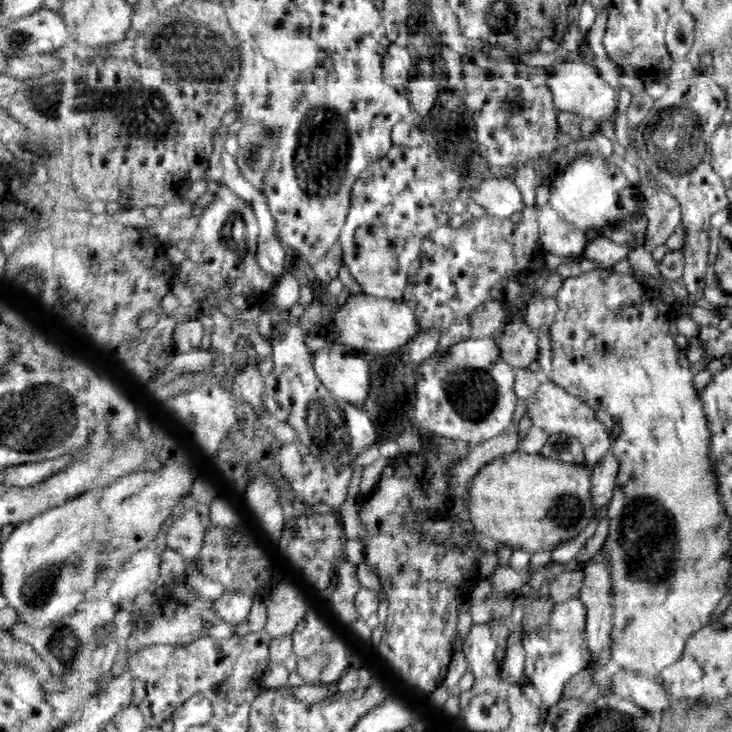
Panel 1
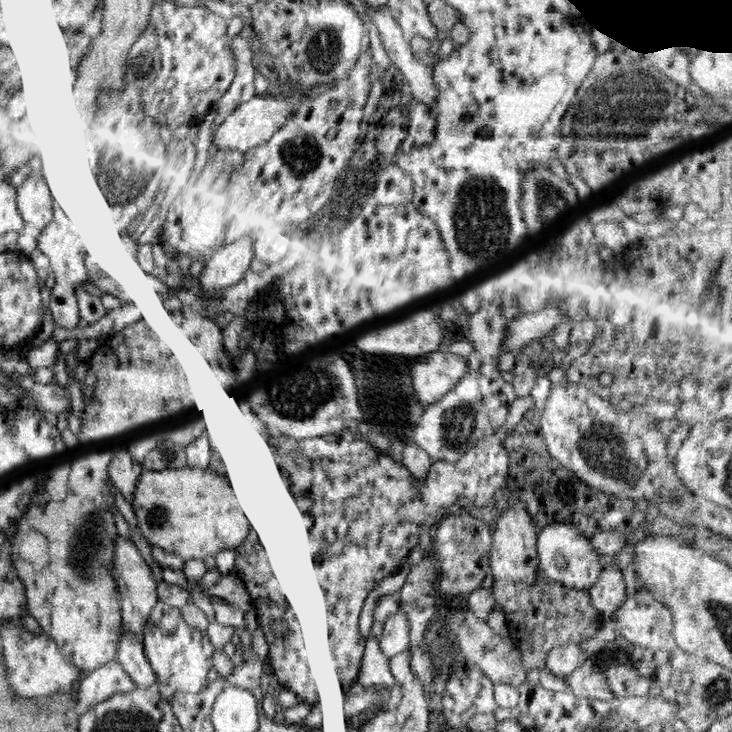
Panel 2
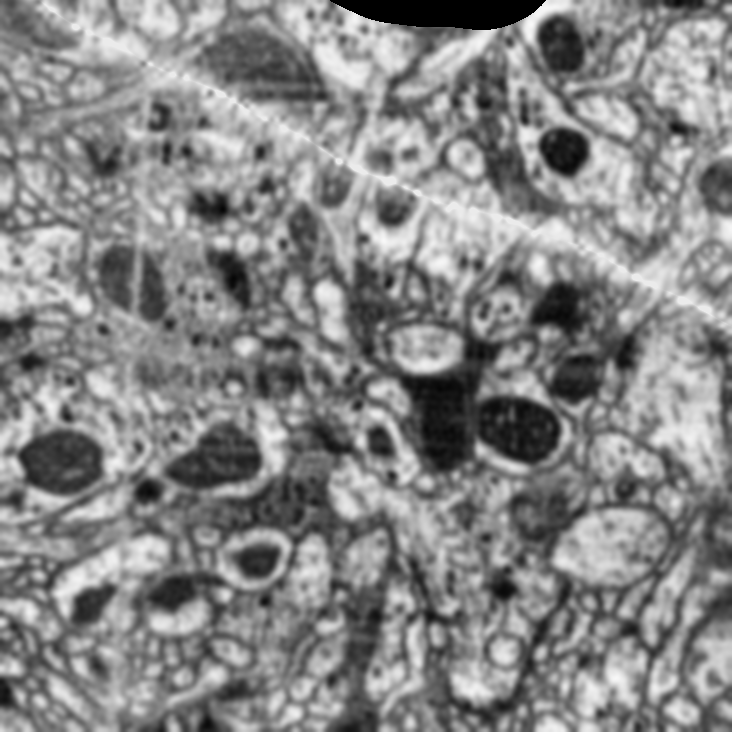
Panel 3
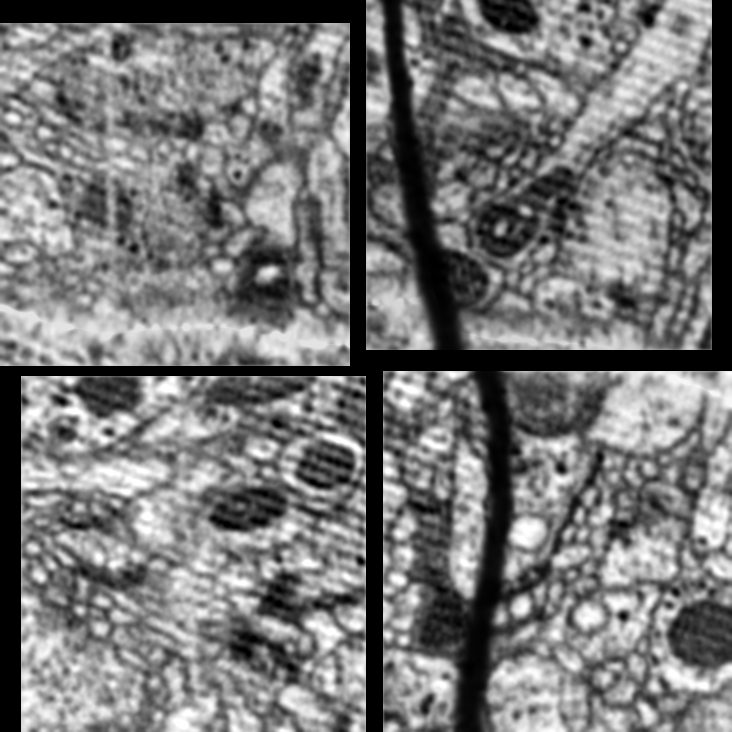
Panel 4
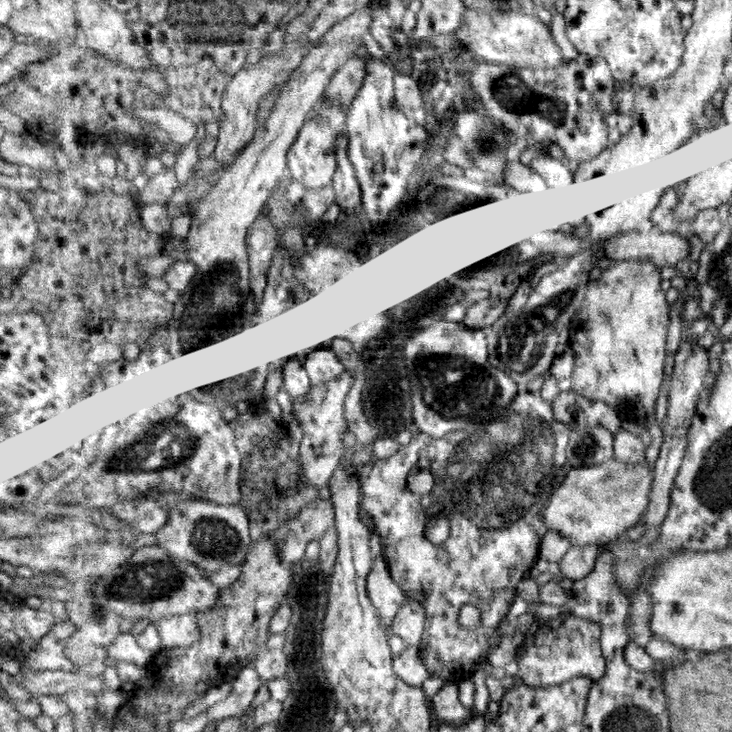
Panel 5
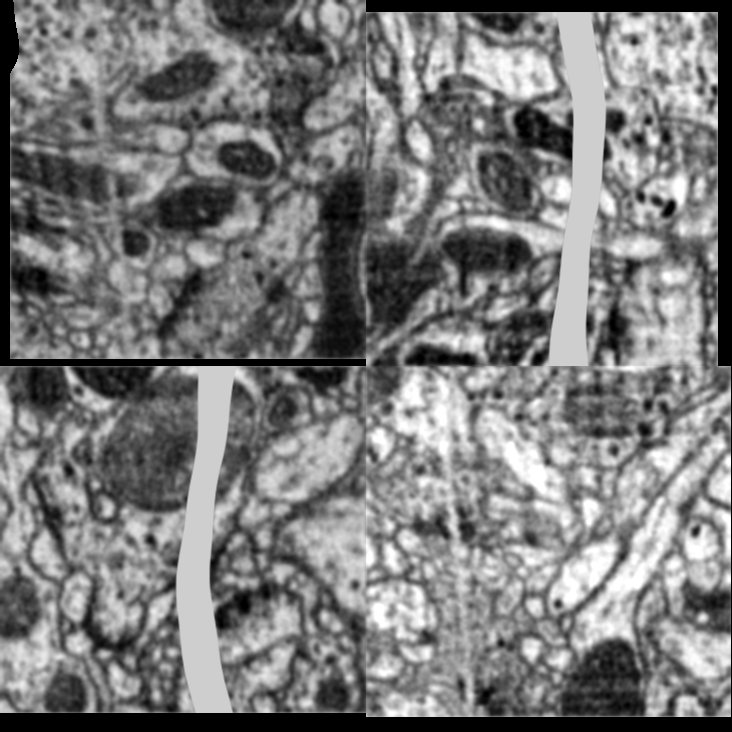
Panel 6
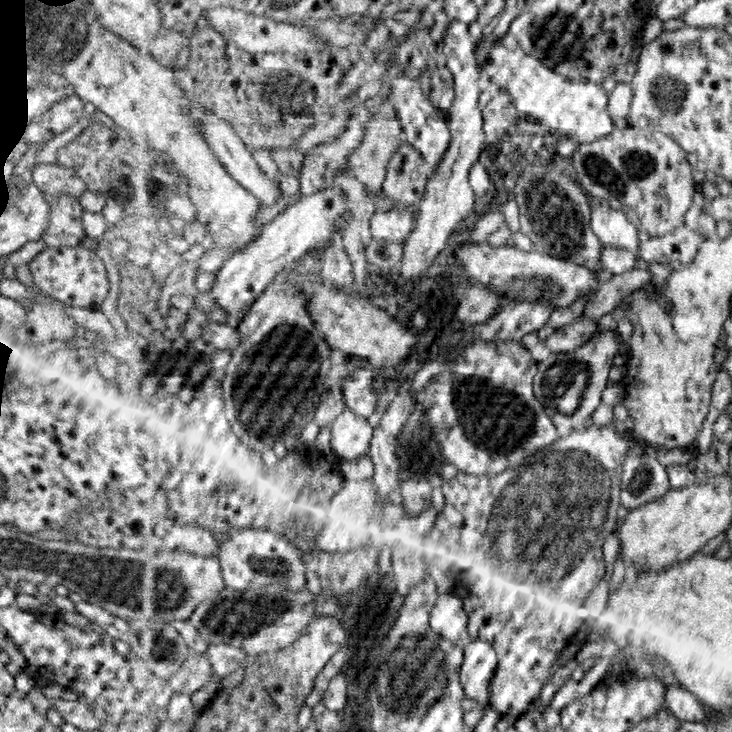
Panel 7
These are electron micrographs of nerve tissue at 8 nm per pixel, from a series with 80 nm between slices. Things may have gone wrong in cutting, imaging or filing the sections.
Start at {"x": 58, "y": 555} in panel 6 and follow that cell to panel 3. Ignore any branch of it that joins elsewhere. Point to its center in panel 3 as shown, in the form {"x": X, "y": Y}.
{"x": 418, "y": 646}

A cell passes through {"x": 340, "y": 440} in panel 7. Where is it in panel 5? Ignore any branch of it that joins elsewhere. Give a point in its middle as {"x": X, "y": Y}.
{"x": 296, "y": 381}

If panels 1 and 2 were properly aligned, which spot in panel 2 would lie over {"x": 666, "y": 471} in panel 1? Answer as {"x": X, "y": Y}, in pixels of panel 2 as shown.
{"x": 70, "y": 476}

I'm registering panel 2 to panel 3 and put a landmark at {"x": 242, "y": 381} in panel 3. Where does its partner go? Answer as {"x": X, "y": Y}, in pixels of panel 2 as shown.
{"x": 596, "y": 372}

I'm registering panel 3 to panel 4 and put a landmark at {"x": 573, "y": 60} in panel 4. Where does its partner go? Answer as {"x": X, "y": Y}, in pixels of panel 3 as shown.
{"x": 620, "y": 209}

